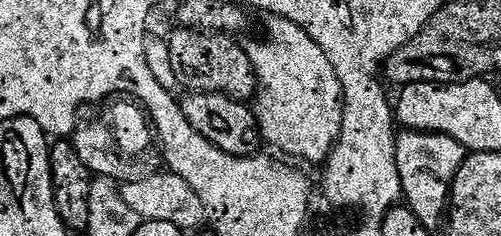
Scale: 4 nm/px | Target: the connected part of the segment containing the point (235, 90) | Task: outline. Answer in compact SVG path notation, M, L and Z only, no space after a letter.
M183 29L182 34L172 38L170 51L174 63L185 81L190 82L195 91L207 94L228 94L231 98L246 100L255 93L256 86L252 81L252 67L250 56L245 49L237 46L235 39L230 36L218 37L209 32L195 33L193 30Z

